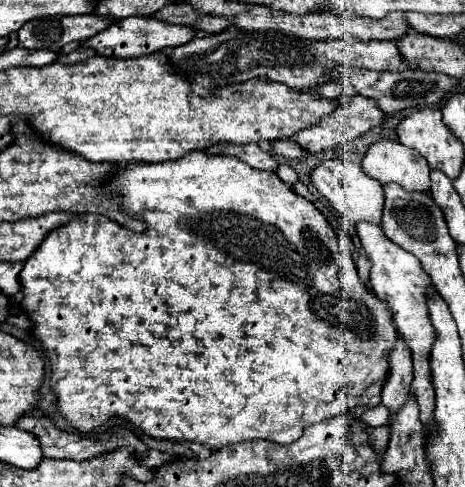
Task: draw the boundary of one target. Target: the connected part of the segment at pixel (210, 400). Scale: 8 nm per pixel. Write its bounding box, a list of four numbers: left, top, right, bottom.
[22,151,398,451]

